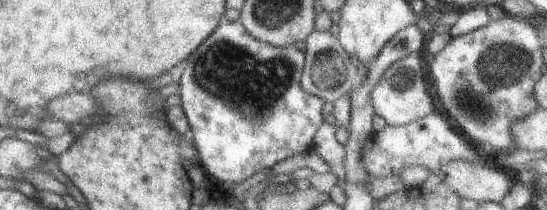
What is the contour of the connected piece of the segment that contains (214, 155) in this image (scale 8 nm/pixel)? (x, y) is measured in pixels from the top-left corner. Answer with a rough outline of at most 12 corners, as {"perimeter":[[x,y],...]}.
{"perimeter":[[221,23],[178,84],[197,163],[239,184],[309,149],[305,44]]}

